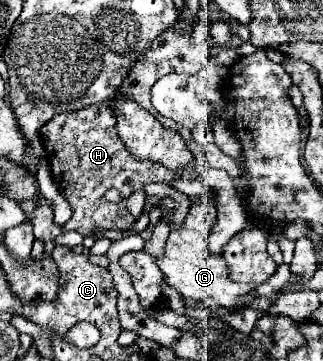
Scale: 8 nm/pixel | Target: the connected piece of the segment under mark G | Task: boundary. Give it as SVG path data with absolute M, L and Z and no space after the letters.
M194 203L186 215L186 221L182 227L172 227L170 237L166 241L166 253L162 259L156 259L158 267L162 269L166 283L176 287L176 291L182 297L194 299L194 301L208 301L212 299L218 307L228 309L230 313L238 313L244 307L248 307L254 297L250 297L248 303L244 303L240 297L254 293L256 285L244 285L230 279L226 261L222 255L212 255L208 249L208 235L212 227L216 225L216 207L214 203Z

